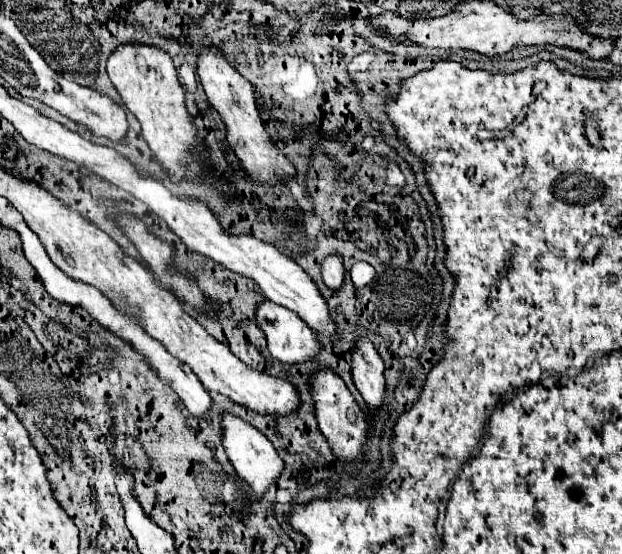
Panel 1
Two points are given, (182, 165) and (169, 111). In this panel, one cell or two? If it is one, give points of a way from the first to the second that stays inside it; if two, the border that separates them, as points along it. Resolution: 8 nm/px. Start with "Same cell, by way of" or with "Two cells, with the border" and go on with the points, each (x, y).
Same cell, by way of (175, 135)

